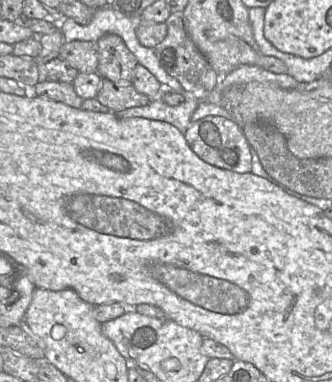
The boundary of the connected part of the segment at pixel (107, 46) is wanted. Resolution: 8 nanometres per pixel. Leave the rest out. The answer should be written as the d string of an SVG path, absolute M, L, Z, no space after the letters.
M105 34L97 40L95 46L97 73L114 83L131 83L138 62L123 39L115 34Z

